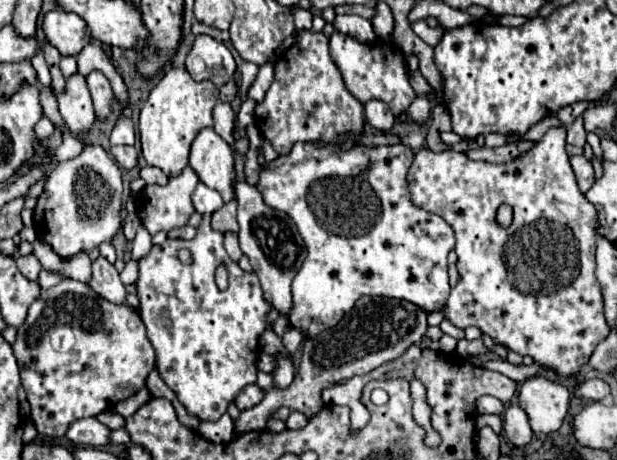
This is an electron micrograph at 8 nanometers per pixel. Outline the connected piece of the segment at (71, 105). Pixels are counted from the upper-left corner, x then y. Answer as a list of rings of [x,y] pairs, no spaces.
[[[75,72],[65,80],[65,90],[59,94],[57,102],[61,118],[73,132],[85,134],[93,126],[93,100],[83,74]]]

